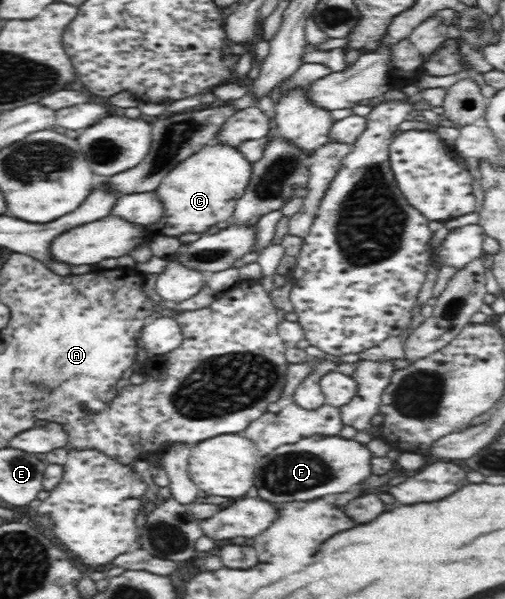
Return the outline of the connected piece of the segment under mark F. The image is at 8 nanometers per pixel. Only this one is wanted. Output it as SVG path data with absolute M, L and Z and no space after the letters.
M310 435L296 443L280 445L280 447L274 448L270 455L262 456L262 459L257 461L254 485L258 489L258 495L270 503L310 501L310 499L314 500L324 497L324 495L330 495L330 493L332 495L344 493L352 485L359 487L362 481L368 479L368 475L370 475L370 461L372 461L372 453L368 451L366 444L352 439L344 439L338 435Z

